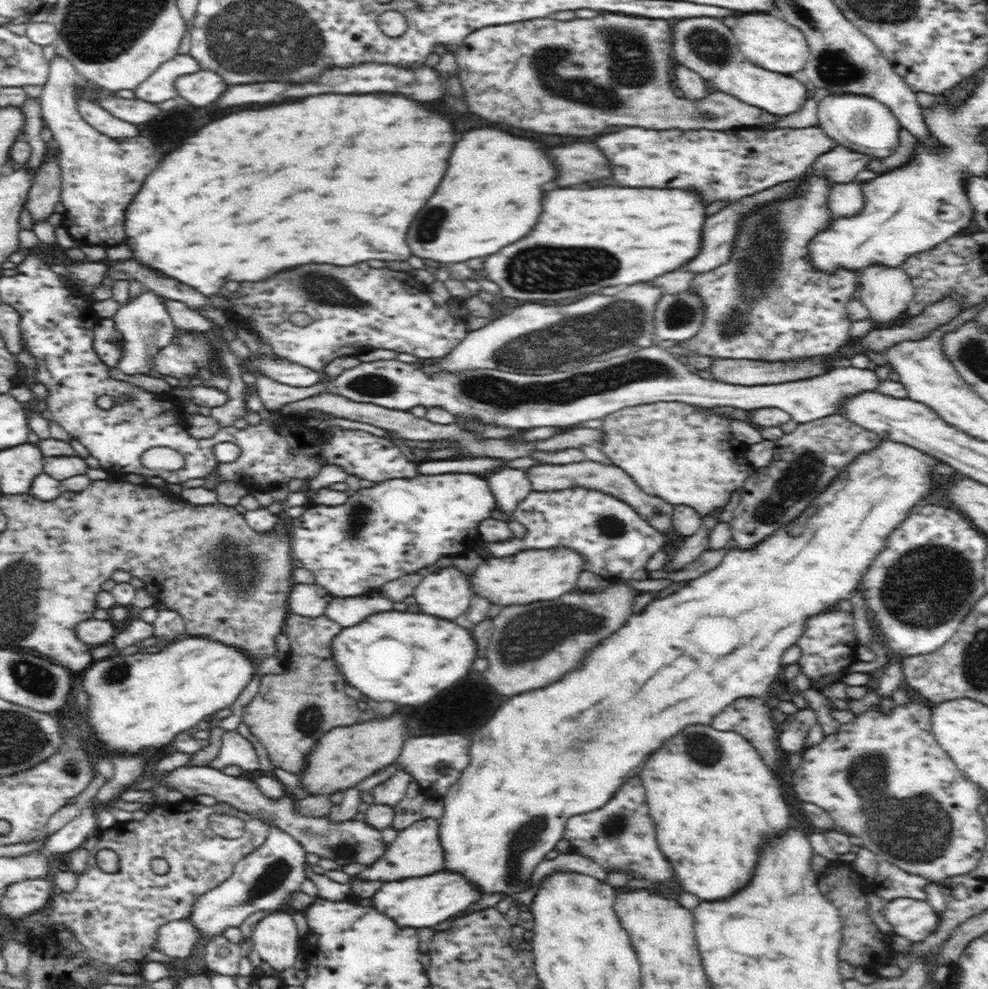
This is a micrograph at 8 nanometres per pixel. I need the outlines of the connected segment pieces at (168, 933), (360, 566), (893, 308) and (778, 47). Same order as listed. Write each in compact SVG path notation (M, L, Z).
M188 919L170 921L159 928L158 944L155 949L164 954L182 958L190 956L192 948L202 941L202 931Z
M446 473L436 476L418 476L418 478L408 478L408 480L386 480L374 483L371 487L361 488L353 492L348 492L345 502L336 505L328 504L307 504L304 512L298 518L289 518L291 534L291 556L292 559L300 560L303 568L309 570L313 575L317 586L328 590L334 597L354 598L364 597L364 594L372 592L374 588L380 588L384 582L397 580L400 576L417 572L420 568L434 565L442 557L456 556L462 554L462 550L476 548L474 542L478 538L478 522L490 518L490 510L496 508L496 500L493 500L493 493L490 492L487 482L474 475L474 473Z
M870 263L859 272L859 298L870 311L870 318L878 323L885 323L901 318L906 313L907 304L915 295L915 288L910 275L900 267L883 266L882 263Z
M775 12L745 14L746 16L736 20L732 32L736 36L742 54L750 62L766 68L766 71L784 75L794 74L804 68L804 64L808 60L809 48L806 44L806 38L799 28L788 24L785 20L780 20L780 16Z

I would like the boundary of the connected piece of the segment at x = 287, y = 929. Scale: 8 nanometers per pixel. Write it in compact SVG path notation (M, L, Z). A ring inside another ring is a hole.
M271 911L263 917L251 934L256 954L279 971L294 966L301 938L292 915L280 911Z

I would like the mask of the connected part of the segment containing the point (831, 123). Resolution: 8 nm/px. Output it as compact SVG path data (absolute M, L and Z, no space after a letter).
M856 94L830 95L821 99L818 102L819 126L836 144L848 146L860 153L870 153L878 159L888 156L898 146L901 126L884 104Z

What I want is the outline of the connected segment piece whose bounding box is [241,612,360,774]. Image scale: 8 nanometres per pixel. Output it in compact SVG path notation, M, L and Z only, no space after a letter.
M288 612L286 615L282 633L288 638L291 653L286 667L283 672L278 674L270 673L262 676L257 693L244 706L241 716L241 720L248 724L252 734L266 749L273 766L279 766L284 770L298 774L305 767L305 760L317 738L336 726L354 724L360 716L357 700L344 691L345 680L337 671L337 662L334 662L333 658L332 640L336 638L342 627L324 615L314 618L300 616L292 612Z

